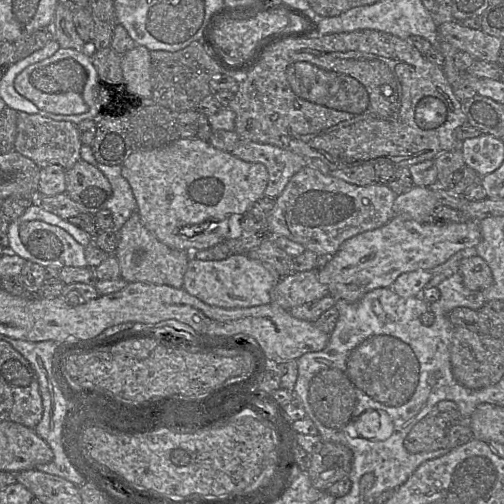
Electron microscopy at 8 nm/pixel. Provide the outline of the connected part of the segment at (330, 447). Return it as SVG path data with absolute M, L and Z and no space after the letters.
M324 442L322 449L310 459L308 475L313 487L326 491L335 482L349 476L352 463L350 448L340 443Z

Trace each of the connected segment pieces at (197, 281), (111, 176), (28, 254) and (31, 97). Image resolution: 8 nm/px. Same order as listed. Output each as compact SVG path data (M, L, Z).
M232 253L223 260L190 259L184 274L183 288L211 306L246 308L270 304L270 292L280 278L262 262L251 259L246 254Z
M82 144L80 158L97 167L109 180L112 196L107 202L107 209L112 213L112 230L119 232L130 216L137 212L137 203L129 182L122 176L122 166L109 166L96 160L90 145Z
M41 220L25 222L15 227L12 221L8 227L9 249L21 258L43 267L86 267L85 247L79 244L62 228Z
M64 58L38 68L38 62L23 69L14 80L16 91L40 110L54 114L81 114L88 106L81 94L88 79L87 70L78 61Z

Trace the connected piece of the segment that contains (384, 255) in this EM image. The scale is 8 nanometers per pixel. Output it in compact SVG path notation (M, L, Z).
M393 216L380 228L344 241L334 255L322 261L318 279L328 287L329 295L334 299L354 303L374 289L390 288L403 273L415 270L431 271L455 253L473 250L480 239L481 233L476 220L463 223L419 223Z

